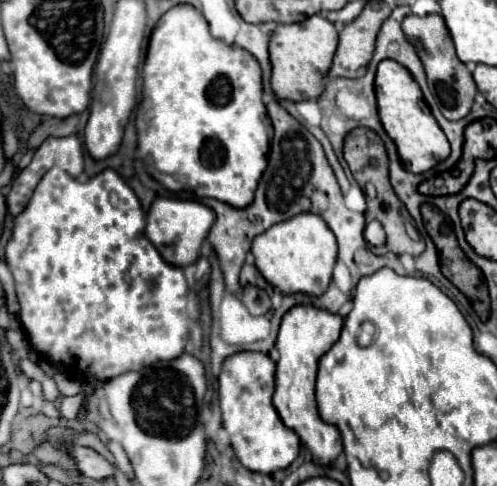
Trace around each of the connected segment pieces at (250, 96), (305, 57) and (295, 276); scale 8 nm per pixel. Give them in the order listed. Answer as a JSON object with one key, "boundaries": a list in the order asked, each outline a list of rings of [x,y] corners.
{"boundaries":[[[[175,5],[171,7],[155,25],[149,49],[147,49],[147,59],[143,65],[143,91],[141,91],[141,105],[135,117],[137,125],[137,139],[139,139],[139,157],[143,159],[145,167],[149,169],[149,175],[157,179],[161,185],[165,185],[169,191],[181,191],[189,189],[197,197],[213,197],[223,203],[229,203],[233,207],[247,207],[253,201],[253,193],[257,189],[257,183],[267,167],[267,151],[273,139],[273,127],[271,119],[267,115],[267,107],[263,103],[263,73],[253,55],[247,55],[247,51],[239,47],[227,45],[223,39],[215,39],[209,33],[209,23],[205,17],[193,7],[193,5]]],[[[313,15],[301,23],[279,25],[269,41],[271,53],[271,87],[279,99],[307,101],[323,95],[323,81],[331,69],[331,59],[337,51],[339,33],[331,21],[321,15]]],[[[299,213],[283,223],[275,223],[263,235],[257,235],[253,239],[251,253],[255,255],[257,269],[281,293],[321,295],[331,281],[337,259],[337,241],[321,215]]]]}

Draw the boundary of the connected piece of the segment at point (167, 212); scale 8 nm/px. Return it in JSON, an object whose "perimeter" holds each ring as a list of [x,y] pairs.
{"perimeter":[[[157,197],[151,203],[151,209],[147,213],[145,235],[169,263],[177,267],[185,267],[185,265],[191,265],[199,257],[201,243],[207,237],[213,221],[215,221],[215,213],[199,201]]]}

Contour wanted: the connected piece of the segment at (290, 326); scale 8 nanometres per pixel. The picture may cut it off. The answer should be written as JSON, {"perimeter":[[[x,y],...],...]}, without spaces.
{"perimeter":[[[295,305],[291,307],[291,311],[287,311],[287,315],[283,315],[275,343],[281,357],[277,361],[277,389],[273,395],[273,405],[281,421],[301,437],[305,447],[323,465],[337,459],[337,455],[343,451],[343,443],[337,427],[331,427],[323,423],[323,419],[319,419],[315,403],[315,375],[319,357],[325,355],[331,349],[331,345],[339,339],[341,329],[343,329],[341,315],[329,313],[315,305]]]}

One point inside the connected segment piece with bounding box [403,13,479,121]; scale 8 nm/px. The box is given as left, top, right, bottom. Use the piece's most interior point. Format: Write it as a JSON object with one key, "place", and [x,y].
{"place":[450,81]}

